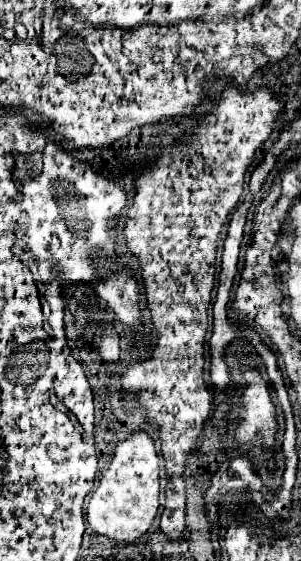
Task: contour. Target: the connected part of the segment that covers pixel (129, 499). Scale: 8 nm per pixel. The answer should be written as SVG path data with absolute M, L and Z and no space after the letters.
M136 429L128 435L128 439L122 439L116 445L112 463L88 501L86 519L90 527L100 535L124 543L142 537L158 513L158 481L158 453L154 439L144 429Z

